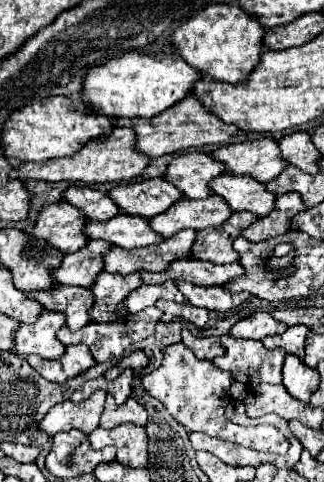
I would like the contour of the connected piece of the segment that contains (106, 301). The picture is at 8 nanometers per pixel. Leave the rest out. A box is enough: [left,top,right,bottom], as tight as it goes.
[91,272,143,322]

